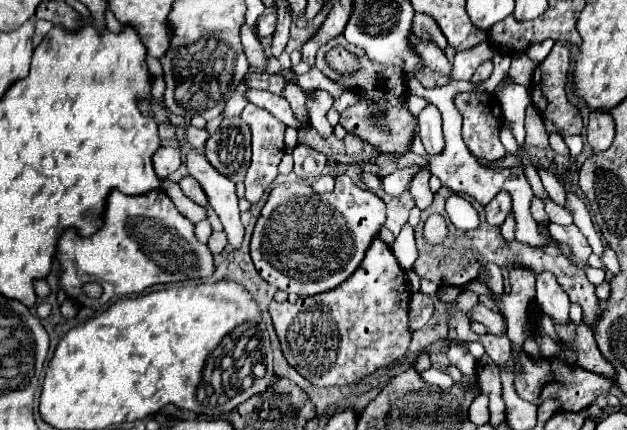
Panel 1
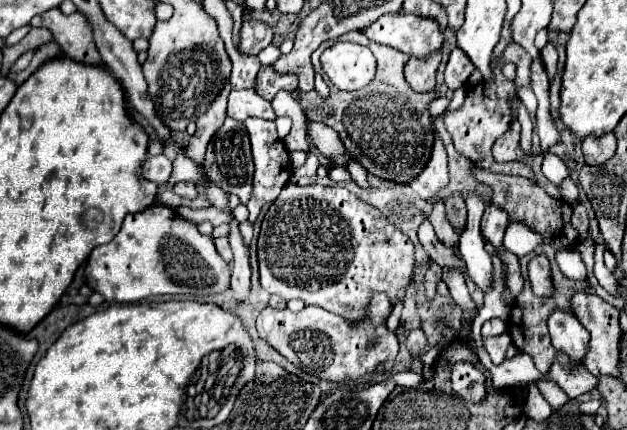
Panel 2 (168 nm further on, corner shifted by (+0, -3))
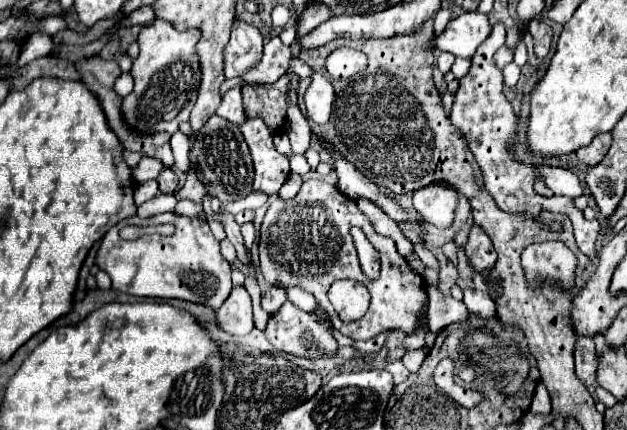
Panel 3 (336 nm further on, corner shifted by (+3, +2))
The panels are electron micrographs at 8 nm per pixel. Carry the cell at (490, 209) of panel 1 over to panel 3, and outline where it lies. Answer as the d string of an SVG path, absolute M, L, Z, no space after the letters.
M472 226L464 248L466 248L468 264L476 274L482 274L482 272L494 268L494 262L496 262L494 246L492 246L488 234L482 234L482 230L478 230L478 226Z

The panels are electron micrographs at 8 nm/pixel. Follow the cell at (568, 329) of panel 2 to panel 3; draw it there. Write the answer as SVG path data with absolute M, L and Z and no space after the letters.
M576 338L574 348L576 358L576 376L590 388L596 384L596 368L598 368L598 356L594 350L594 342L590 338Z

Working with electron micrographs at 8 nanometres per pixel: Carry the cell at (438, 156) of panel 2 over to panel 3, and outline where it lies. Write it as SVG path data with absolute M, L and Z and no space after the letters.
M426 186L414 192L416 212L426 222L438 228L452 226L456 204L458 204L458 194L450 190L450 186Z

